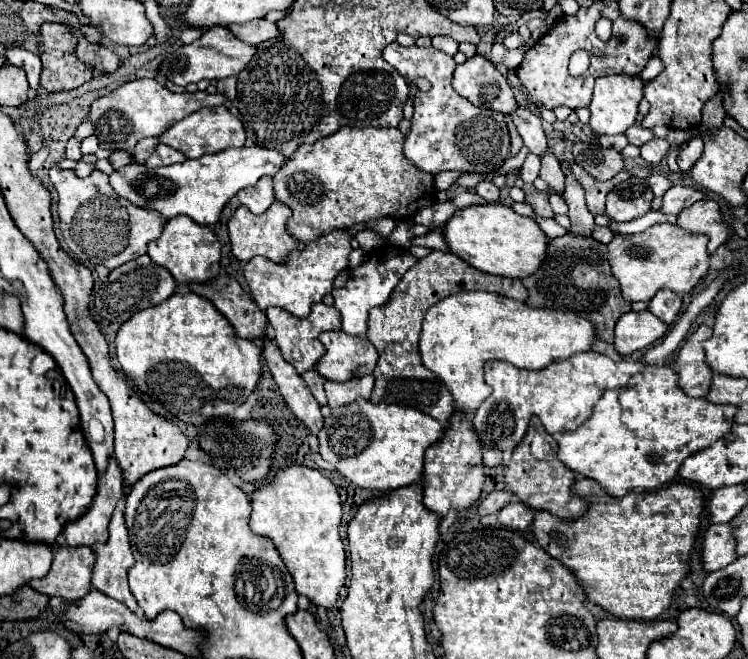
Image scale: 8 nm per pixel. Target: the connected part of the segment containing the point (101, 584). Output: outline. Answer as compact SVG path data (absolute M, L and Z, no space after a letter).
M122 498L122 500L118 502L116 510L114 510L114 516L112 516L110 526L108 526L108 530L110 530L108 542L104 542L104 544L98 542L98 544L94 546L96 564L94 564L94 570L92 570L92 578L94 578L94 588L96 588L96 590L104 592L106 596L110 596L110 598L114 598L114 600L124 602L132 612L136 612L136 610L138 610L138 604L136 604L134 594L132 594L130 588L128 588L128 578L126 578L128 568L130 568L136 560L134 560L134 554L132 554L132 546L130 546L130 538L128 538L128 528L126 528L126 522L124 522L124 504L126 504L126 500Z

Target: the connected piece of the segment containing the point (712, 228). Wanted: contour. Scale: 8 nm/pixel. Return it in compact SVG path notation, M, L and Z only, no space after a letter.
M700 200L690 208L684 208L678 214L676 226L688 232L700 232L708 236L708 254L714 254L718 246L722 246L730 234L728 224L722 222L720 206L714 200Z

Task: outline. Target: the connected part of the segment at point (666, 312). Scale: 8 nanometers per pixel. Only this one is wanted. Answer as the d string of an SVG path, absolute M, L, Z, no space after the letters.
M658 290L648 304L648 310L664 324L674 324L678 318L680 306L682 306L682 298L676 296L672 290Z

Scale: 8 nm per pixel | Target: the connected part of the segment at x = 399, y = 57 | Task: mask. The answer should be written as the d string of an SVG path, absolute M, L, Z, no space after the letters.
M394 42L384 48L384 60L392 64L406 78L406 82L416 84L420 78L426 78L432 84L428 92L418 90L414 96L412 130L404 142L404 154L414 166L430 174L438 174L444 170L496 174L500 170L500 164L510 156L506 116L494 110L476 108L472 106L472 102L456 94L456 90L452 88L452 72L458 64L452 56L432 46L404 48Z

